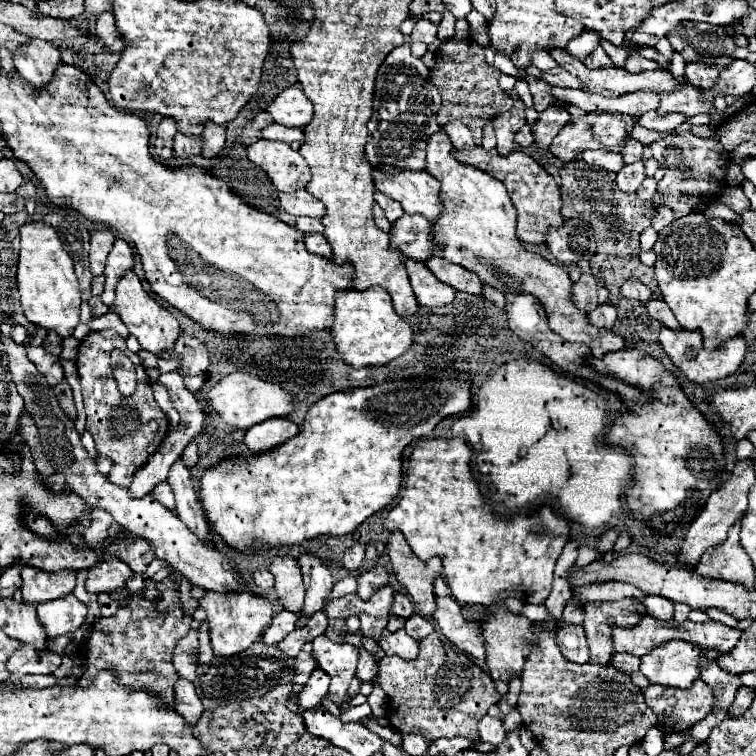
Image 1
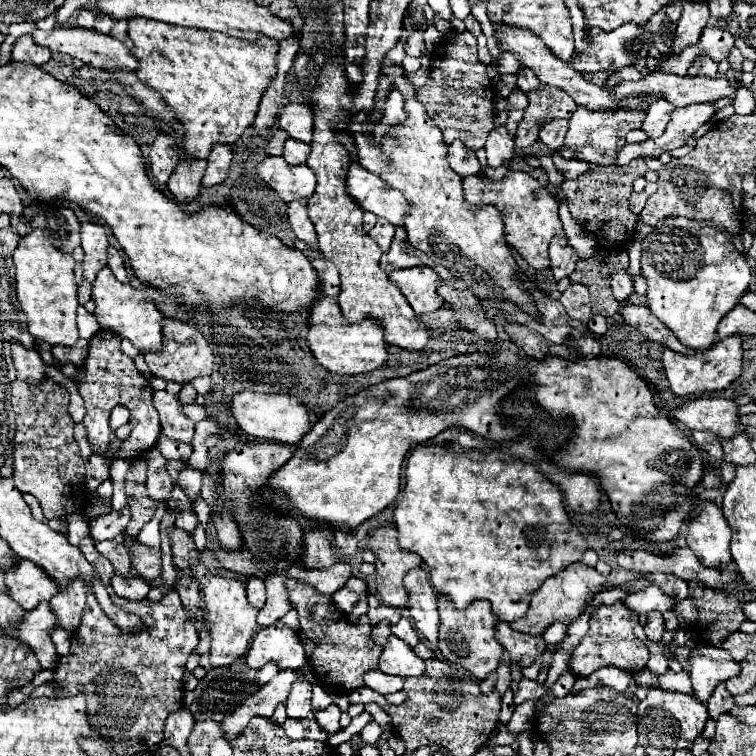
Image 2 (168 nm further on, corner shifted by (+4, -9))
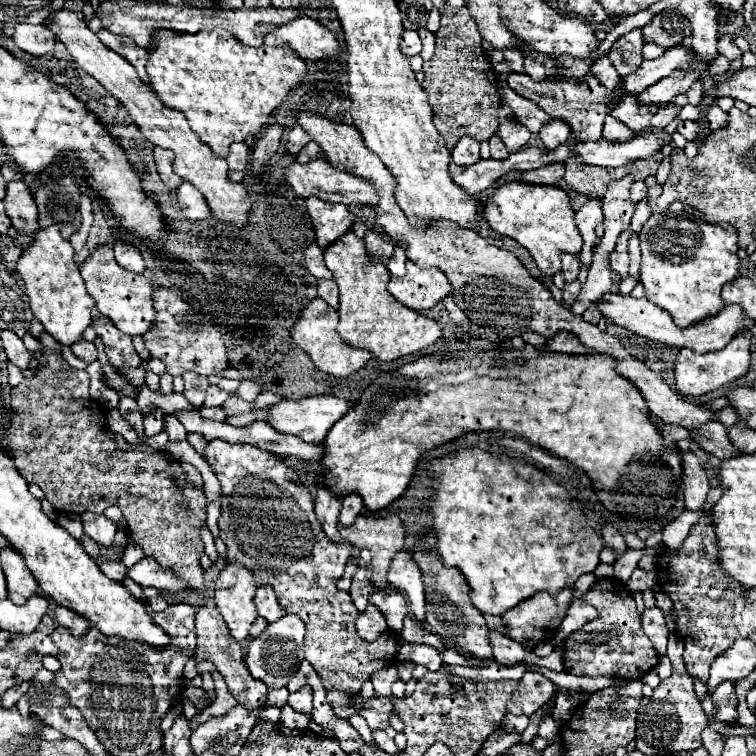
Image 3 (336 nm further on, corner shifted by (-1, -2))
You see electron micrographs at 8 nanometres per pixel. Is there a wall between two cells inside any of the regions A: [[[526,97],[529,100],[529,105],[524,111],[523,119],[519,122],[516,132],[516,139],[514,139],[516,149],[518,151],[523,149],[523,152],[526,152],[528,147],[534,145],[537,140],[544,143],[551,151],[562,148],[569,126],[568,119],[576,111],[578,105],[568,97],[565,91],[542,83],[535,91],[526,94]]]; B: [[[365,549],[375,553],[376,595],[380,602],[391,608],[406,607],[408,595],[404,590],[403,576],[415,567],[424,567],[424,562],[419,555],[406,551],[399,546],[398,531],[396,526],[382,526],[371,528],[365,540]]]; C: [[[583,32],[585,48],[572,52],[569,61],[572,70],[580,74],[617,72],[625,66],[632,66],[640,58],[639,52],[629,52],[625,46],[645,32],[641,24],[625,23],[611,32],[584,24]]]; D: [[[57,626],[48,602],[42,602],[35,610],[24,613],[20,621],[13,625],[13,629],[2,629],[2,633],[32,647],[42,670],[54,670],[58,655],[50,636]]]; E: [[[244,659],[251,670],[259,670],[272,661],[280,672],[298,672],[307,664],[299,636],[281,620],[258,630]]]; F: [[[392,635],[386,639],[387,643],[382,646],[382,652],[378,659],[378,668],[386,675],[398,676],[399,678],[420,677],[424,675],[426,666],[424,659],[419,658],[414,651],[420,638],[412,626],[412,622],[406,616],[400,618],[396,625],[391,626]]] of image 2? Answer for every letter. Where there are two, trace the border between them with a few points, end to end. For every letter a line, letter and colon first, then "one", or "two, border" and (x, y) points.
A: two, border (567, 120), (562, 117), (554, 118), (547, 122), (537, 133), (538, 139)
B: one
C: one
D: one
E: one
F: two, border (392, 635), (398, 636), (413, 648)

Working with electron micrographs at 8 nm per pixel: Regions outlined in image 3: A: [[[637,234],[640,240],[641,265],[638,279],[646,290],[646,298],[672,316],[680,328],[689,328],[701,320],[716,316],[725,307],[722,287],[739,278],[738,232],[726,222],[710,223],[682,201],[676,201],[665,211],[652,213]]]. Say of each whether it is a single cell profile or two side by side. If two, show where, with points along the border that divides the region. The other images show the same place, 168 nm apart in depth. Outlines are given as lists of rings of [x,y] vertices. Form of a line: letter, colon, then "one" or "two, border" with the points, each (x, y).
A: one

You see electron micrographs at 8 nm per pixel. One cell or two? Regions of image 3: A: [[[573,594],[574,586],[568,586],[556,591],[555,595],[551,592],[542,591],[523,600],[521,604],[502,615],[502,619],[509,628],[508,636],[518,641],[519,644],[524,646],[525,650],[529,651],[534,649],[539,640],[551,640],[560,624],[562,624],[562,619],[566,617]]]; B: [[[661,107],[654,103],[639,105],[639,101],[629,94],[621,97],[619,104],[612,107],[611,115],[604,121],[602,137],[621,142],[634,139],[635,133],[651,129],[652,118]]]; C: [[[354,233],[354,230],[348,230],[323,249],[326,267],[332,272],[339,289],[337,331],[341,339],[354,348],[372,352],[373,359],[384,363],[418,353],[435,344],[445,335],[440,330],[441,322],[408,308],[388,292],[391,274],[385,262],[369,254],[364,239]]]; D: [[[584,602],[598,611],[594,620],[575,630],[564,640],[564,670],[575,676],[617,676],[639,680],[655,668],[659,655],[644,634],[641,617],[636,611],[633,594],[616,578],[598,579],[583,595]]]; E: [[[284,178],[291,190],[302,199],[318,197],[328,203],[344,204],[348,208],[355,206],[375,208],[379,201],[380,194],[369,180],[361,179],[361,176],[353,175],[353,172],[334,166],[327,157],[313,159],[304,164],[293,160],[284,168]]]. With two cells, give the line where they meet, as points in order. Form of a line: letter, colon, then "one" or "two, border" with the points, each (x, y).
A: one
B: two, border (610, 115), (625, 123), (635, 132)
C: one
D: one
E: one

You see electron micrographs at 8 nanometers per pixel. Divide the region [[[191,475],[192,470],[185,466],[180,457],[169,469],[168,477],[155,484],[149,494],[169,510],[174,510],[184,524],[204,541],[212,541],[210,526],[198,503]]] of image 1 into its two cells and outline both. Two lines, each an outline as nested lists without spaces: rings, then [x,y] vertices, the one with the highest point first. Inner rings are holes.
[[[183,458],[174,462],[169,469],[166,478],[174,493],[175,508],[177,516],[204,541],[212,541],[210,526],[204,518],[203,509],[198,503],[198,497],[191,478],[192,470],[188,469]]]
[[[167,479],[158,482],[153,487],[153,490],[149,492],[151,498],[163,504],[163,506],[169,508],[169,510],[174,510],[175,508],[175,501],[174,501],[174,493],[171,489],[171,485],[167,482]]]

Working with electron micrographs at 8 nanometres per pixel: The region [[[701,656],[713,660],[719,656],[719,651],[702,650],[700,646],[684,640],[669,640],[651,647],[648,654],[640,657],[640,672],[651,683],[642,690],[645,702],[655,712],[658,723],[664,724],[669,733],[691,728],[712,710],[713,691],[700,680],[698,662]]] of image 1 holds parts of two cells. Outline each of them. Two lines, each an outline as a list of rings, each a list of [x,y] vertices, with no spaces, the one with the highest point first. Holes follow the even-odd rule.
[[[669,640],[651,647],[648,654],[640,657],[640,672],[653,685],[692,687],[692,683],[700,679],[698,662],[701,656],[713,660],[719,656],[719,651],[702,650],[684,640]]]
[[[700,679],[684,689],[653,684],[644,689],[647,706],[669,733],[691,728],[711,712],[714,704],[713,691]]]

